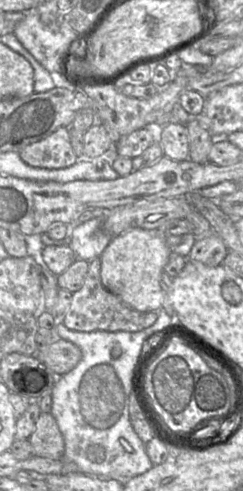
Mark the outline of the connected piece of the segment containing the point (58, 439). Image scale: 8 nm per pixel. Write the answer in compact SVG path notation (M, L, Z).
M41 412L35 430L28 440L35 456L53 460L64 457L64 439L51 413Z

